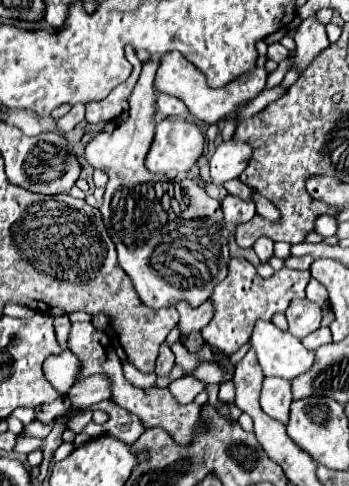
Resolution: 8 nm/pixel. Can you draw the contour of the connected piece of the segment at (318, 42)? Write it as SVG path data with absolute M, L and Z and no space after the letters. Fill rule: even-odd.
M315 17L305 19L295 31L293 39L295 39L295 51L289 55L291 63L289 69L295 69L297 73L303 73L305 67L309 67L311 59L315 59L323 49L331 45L325 25L321 25Z

